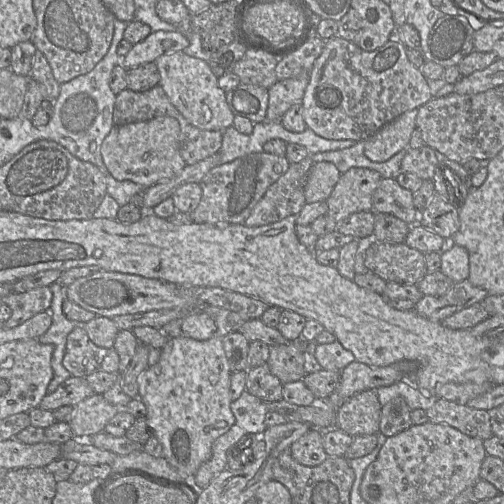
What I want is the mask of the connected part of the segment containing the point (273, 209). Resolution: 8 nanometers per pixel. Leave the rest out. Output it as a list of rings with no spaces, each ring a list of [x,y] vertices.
[[[308,155],[298,163],[290,163],[287,172],[267,189],[244,225],[248,227],[259,227],[281,221],[290,215],[298,215],[306,204],[305,183],[312,165],[313,160],[311,155]]]

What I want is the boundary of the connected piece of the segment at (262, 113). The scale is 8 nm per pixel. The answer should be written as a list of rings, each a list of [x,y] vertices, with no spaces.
[[[240,83],[225,95],[234,115],[248,118],[254,124],[266,120],[269,104],[268,89]]]

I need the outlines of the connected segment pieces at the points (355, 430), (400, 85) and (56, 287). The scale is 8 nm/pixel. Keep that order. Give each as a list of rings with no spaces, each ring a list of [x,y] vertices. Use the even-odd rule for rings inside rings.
[[[375,391],[359,392],[337,407],[336,428],[352,437],[378,434],[381,407]]]
[[[338,35],[325,40],[302,99],[307,127],[325,139],[357,142],[371,137],[404,112],[418,109],[431,100],[426,78],[410,62],[405,48],[395,37],[370,52]]]
[[[54,283],[50,289],[53,298],[48,312],[51,313],[52,324],[44,334],[37,338],[40,343],[51,344],[54,347],[51,359],[53,378],[48,385],[48,393],[54,392],[62,382],[72,376],[63,366],[62,361],[67,337],[77,325],[74,321],[69,320],[62,310],[63,302],[67,299],[66,288],[60,283]]]

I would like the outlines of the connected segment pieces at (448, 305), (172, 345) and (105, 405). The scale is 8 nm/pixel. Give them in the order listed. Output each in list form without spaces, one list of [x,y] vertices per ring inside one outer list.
[[[466,279],[453,283],[441,296],[423,295],[413,310],[431,321],[442,322],[450,315],[482,302],[487,295],[486,290],[474,286]]]
[[[215,336],[203,341],[178,337],[169,339],[162,348],[158,361],[138,377],[139,398],[147,408],[148,427],[161,443],[163,457],[186,479],[180,481],[195,485],[194,476],[200,466],[210,459],[213,443],[235,423],[231,410],[231,374],[222,337]]]
[[[94,393],[74,406],[74,415],[69,422],[73,437],[90,439],[105,431],[107,423],[119,412],[102,394]]]

